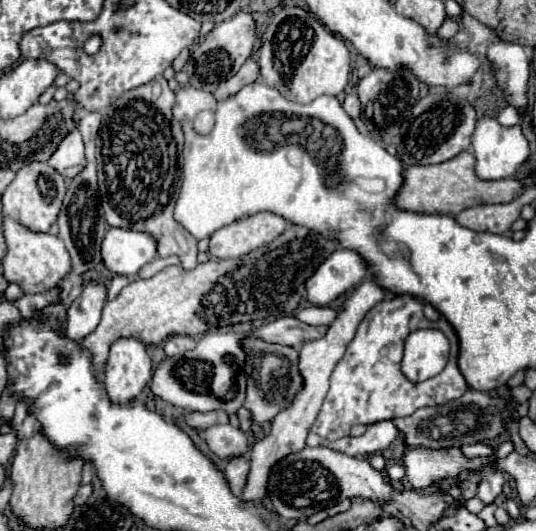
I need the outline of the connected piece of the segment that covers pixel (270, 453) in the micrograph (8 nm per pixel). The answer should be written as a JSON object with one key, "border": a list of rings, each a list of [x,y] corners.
{"border":[[[369,276],[365,282],[361,282],[347,296],[347,300],[343,302],[343,306],[337,308],[337,318],[329,324],[327,334],[321,336],[319,340],[309,340],[309,342],[305,342],[301,346],[301,350],[299,350],[299,374],[303,376],[303,386],[297,392],[297,398],[293,398],[293,402],[271,420],[271,432],[263,440],[259,440],[257,444],[253,444],[253,450],[251,450],[251,470],[249,470],[247,486],[245,486],[243,496],[241,496],[243,500],[261,502],[263,496],[265,496],[265,490],[267,490],[267,478],[269,478],[271,466],[277,464],[281,458],[289,456],[291,452],[297,452],[297,450],[305,448],[307,434],[309,434],[309,430],[311,430],[311,426],[313,426],[313,422],[315,422],[315,418],[319,414],[319,408],[321,408],[321,404],[325,400],[325,394],[329,390],[329,376],[331,376],[335,364],[343,358],[345,348],[353,340],[355,330],[357,330],[361,318],[377,302],[381,302],[385,296],[389,296],[389,292],[383,290],[377,284],[375,276]]]}

